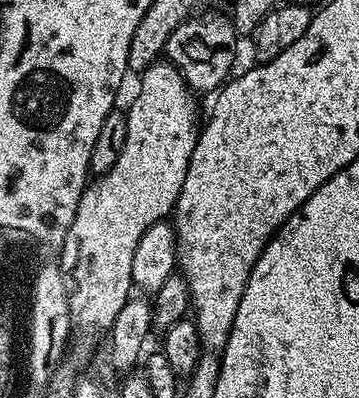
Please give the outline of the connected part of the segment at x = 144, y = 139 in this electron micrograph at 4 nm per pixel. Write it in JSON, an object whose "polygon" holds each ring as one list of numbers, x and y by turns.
{"polygon":[[166,60,154,62,149,69,142,71,141,92,134,101,130,109,126,111,127,116,127,131,125,132,125,148,121,148,121,156,117,156,117,164,113,164,113,168,109,168,104,174,98,175,83,191,79,207,75,213,75,219,69,231,70,237,76,238,79,241,79,271,75,274,75,282,73,278,73,289,70,291,71,299,71,325,76,331,73,338,73,350,76,350,81,357,87,358,91,354,91,349,95,346,95,338,91,334,95,334,98,330,106,331,117,318,117,314,121,311,123,305,126,304,128,298,133,294,133,256,137,252,137,240,141,240,141,236,145,236,145,228,149,228,153,224,164,221,174,211,175,202,179,198,181,192,181,184,185,184,185,172,189,172,189,160,193,156,193,148,199,139,199,131,201,129,201,117,199,118,199,106,195,103,196,95,193,93,187,81,181,76,181,72,176,66,171,65]]}

